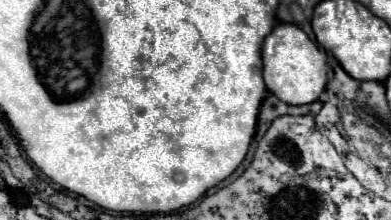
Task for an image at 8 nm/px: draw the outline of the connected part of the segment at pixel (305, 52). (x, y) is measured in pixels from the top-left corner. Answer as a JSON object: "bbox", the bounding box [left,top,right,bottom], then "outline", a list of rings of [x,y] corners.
{"bbox":[263,24,327,104],"outline":[[[279,24],[263,44],[263,78],[267,90],[285,104],[311,104],[319,100],[327,84],[327,54],[319,50],[299,26]]]}

